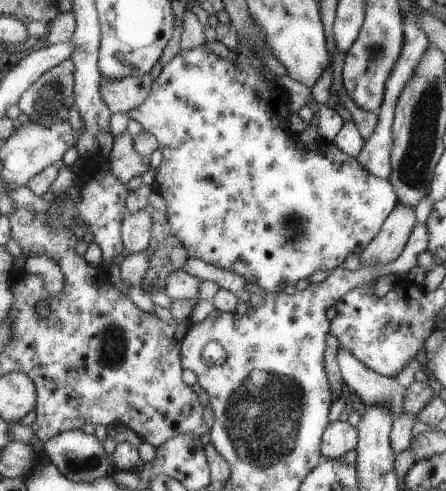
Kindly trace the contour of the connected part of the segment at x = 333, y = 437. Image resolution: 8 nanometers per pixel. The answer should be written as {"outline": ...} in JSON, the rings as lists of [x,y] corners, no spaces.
{"outline":[[[332,420],[326,426],[325,434],[322,434],[321,454],[323,458],[339,458],[349,450],[357,446],[356,427],[350,426],[348,422]]]}

